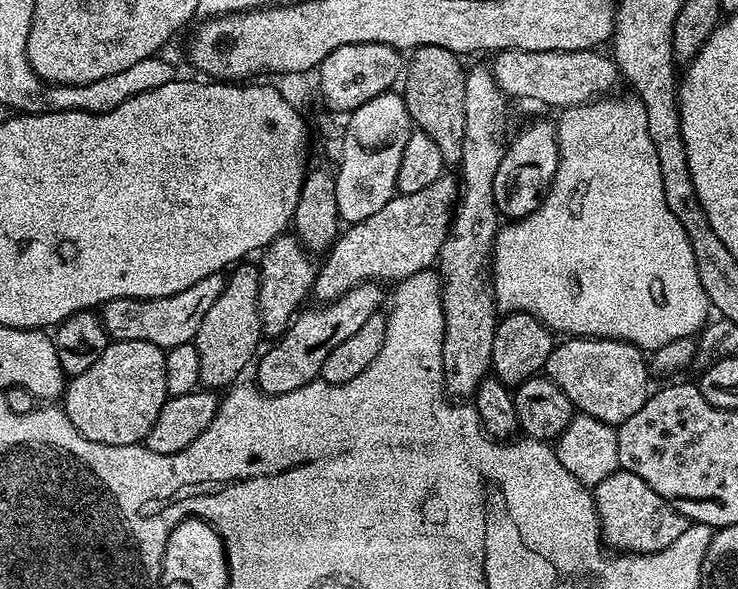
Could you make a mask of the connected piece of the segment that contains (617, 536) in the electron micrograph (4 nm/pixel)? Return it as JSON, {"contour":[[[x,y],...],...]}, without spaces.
{"contour":[[[619,470],[594,487],[596,513],[600,516],[600,535],[609,549],[620,554],[661,552],[688,529],[689,520],[672,509],[638,474]]]}

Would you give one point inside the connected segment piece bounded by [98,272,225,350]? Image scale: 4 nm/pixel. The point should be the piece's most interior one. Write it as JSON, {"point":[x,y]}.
{"point":[173,320]}

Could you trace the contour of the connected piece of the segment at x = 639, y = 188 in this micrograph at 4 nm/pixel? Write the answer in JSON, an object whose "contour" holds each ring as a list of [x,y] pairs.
{"contour":[[[597,98],[586,104],[579,104],[573,108],[563,109],[559,113],[560,120],[555,121],[556,141],[558,142],[558,170],[552,179],[552,185],[548,188],[548,193],[544,195],[540,205],[537,206],[535,212],[531,212],[522,220],[508,222],[508,225],[501,227],[496,234],[496,244],[492,247],[492,292],[496,295],[496,307],[501,313],[509,312],[525,312],[536,317],[537,320],[543,322],[553,333],[563,334],[568,338],[595,338],[597,340],[625,340],[627,344],[633,344],[641,350],[655,350],[662,346],[666,346],[668,342],[674,342],[675,339],[686,339],[695,337],[706,324],[709,323],[710,305],[706,290],[702,290],[702,282],[698,278],[698,266],[694,262],[694,250],[690,250],[690,238],[686,238],[686,230],[682,230],[682,222],[678,222],[678,218],[674,218],[674,214],[670,214],[670,206],[666,206],[666,190],[662,190],[662,166],[658,162],[658,154],[654,154],[654,142],[650,142],[650,130],[648,129],[648,119],[646,118],[646,110],[642,106],[639,98],[631,98],[632,100],[608,100],[612,98]]]}

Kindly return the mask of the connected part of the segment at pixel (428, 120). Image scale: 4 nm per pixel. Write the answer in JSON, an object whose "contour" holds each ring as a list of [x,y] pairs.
{"contour":[[[420,45],[411,56],[402,80],[407,112],[413,125],[437,143],[445,167],[459,167],[466,130],[465,67],[461,66],[457,53],[445,47]]]}

